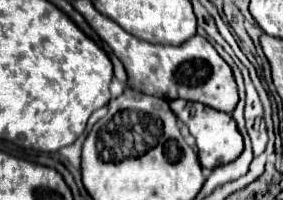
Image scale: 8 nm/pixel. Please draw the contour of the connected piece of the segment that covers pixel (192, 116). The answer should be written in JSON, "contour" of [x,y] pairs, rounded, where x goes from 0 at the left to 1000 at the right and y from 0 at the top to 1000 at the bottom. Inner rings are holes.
{"contour":[[[611,500],[604,510],[604,550],[618,560],[618,580],[633,600],[647,600],[675,660],[675,680],[696,700],[696,750],[703,750],[703,810],[724,850],[753,850],[781,820],[809,820],[830,790],[852,780],[859,750],[859,680],[837,650],[830,600],[774,550],[710,530],[703,510],[668,510],[668,500]]]}

